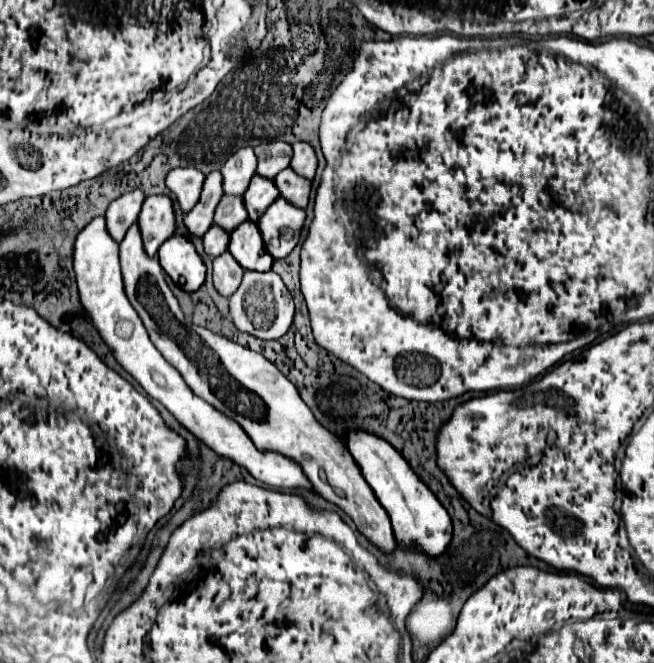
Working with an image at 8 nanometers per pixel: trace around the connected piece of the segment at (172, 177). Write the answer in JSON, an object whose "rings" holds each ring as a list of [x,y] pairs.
{"rings":[[[174,168],[166,176],[166,186],[176,194],[184,212],[190,212],[202,192],[204,174],[198,168]]]}

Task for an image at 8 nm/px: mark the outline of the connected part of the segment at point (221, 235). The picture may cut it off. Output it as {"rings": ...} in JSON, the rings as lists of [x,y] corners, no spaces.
{"rings":[[[216,224],[204,234],[204,250],[210,256],[218,256],[222,252],[228,250],[228,240],[230,240],[230,232],[226,232],[224,228],[218,228]]]}

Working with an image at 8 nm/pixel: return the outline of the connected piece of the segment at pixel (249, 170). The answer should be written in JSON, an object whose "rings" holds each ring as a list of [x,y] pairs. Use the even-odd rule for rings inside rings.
{"rings":[[[252,146],[238,148],[222,166],[224,176],[224,192],[226,194],[242,194],[246,192],[252,176],[256,174],[256,154]]]}

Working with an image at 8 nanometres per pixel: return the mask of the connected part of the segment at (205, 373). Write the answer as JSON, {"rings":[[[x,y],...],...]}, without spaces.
{"rings":[[[132,224],[120,242],[120,266],[126,296],[140,314],[152,344],[160,350],[168,364],[180,372],[188,388],[202,400],[208,400],[208,404],[212,404],[218,412],[240,424],[260,452],[280,452],[300,464],[316,492],[320,492],[328,502],[340,506],[354,520],[356,528],[376,546],[384,552],[392,552],[394,534],[388,514],[376,500],[370,484],[364,480],[362,470],[348,452],[346,444],[316,422],[300,398],[298,388],[270,360],[186,320],[176,296],[166,284],[158,256],[146,254],[138,224]]]}

